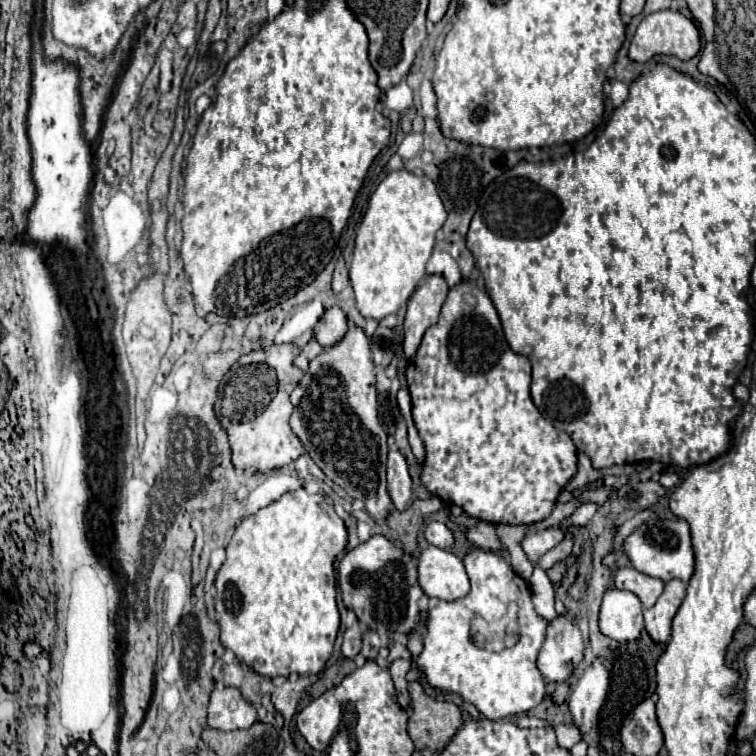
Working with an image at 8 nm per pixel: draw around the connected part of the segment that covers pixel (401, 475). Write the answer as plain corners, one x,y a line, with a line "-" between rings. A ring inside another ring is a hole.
392,449
388,453
388,493
398,511
408,509
414,501
414,489
412,489
408,465
398,449

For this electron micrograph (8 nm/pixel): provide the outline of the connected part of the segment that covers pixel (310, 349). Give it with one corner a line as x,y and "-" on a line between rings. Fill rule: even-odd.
310,339
310,343
308,343
308,345
300,351
300,355
294,359
294,365
306,371
306,369
308,369
308,363
310,363
318,353
322,353
322,345
318,345
318,341

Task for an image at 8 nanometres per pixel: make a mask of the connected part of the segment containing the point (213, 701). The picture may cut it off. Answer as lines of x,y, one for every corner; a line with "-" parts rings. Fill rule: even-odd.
218,683
210,695
208,707
208,725
220,731
248,729
256,723
258,715
252,703
248,703
242,693
234,687

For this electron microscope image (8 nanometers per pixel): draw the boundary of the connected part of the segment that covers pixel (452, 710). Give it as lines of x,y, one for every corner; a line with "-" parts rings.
418,681
408,683
408,693
412,697
408,733
416,751
432,749
434,753
440,753
464,723
460,707
452,701
430,697

